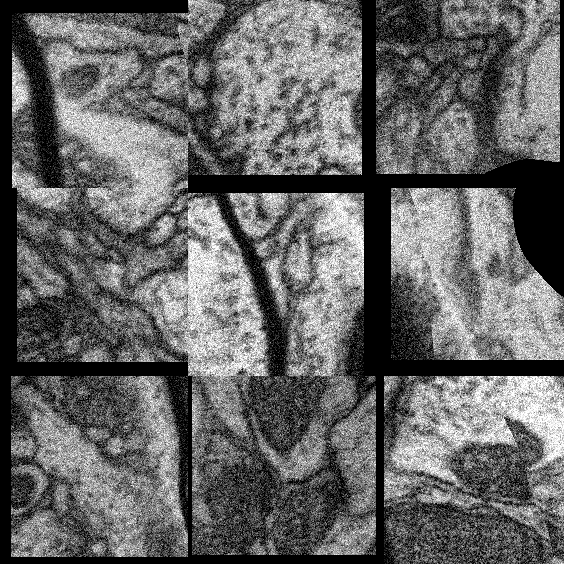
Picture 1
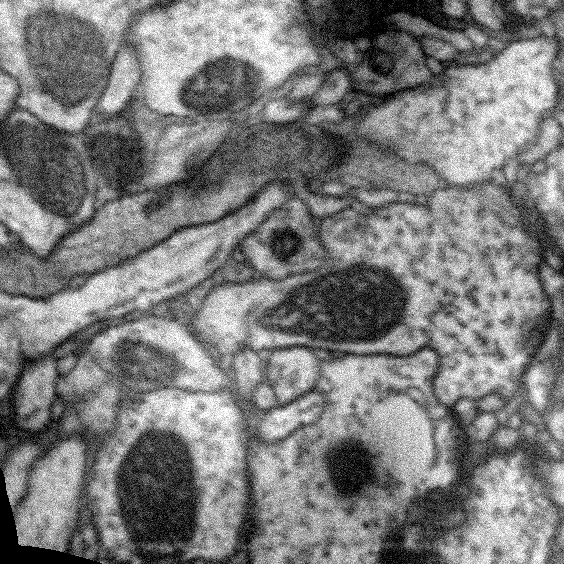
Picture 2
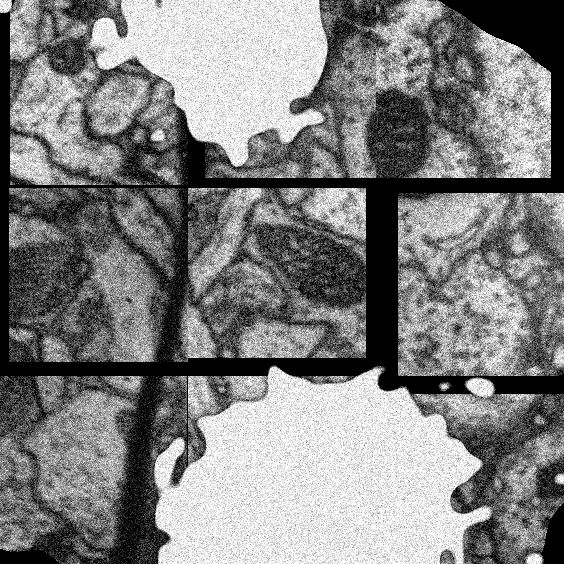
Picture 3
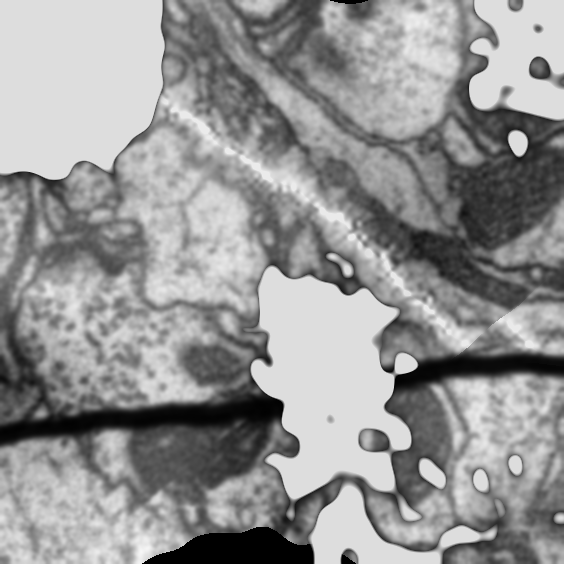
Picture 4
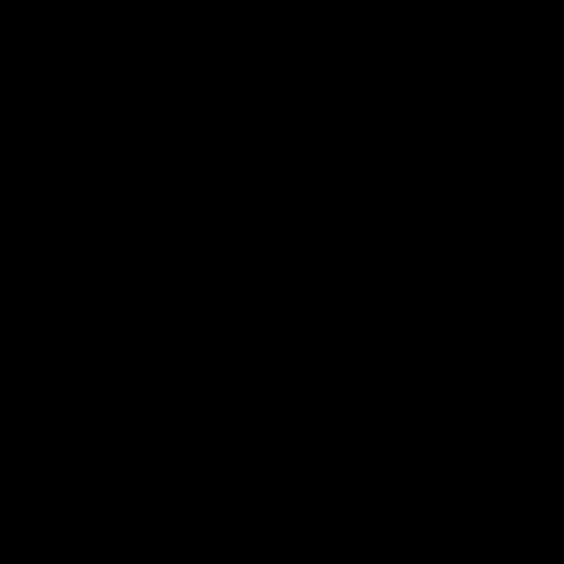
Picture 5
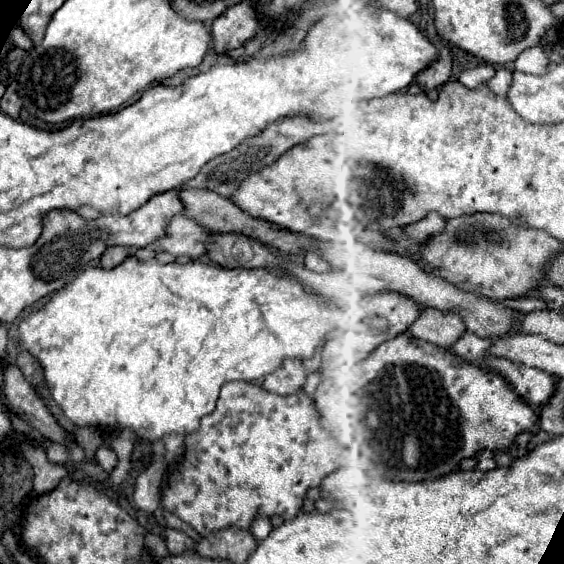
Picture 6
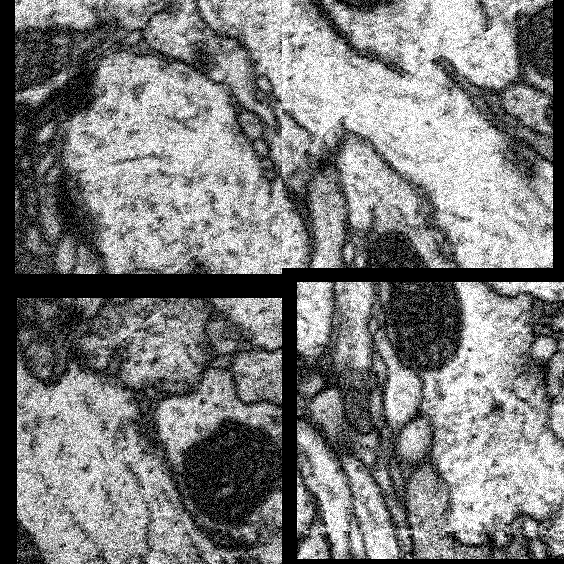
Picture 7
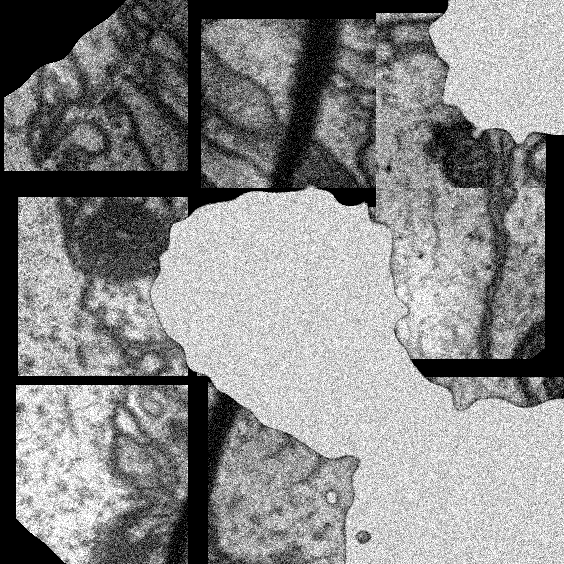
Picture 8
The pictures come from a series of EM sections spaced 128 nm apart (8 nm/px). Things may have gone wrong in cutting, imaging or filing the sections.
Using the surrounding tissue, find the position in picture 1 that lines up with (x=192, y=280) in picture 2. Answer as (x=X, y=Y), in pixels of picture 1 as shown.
(x=180, y=116)

